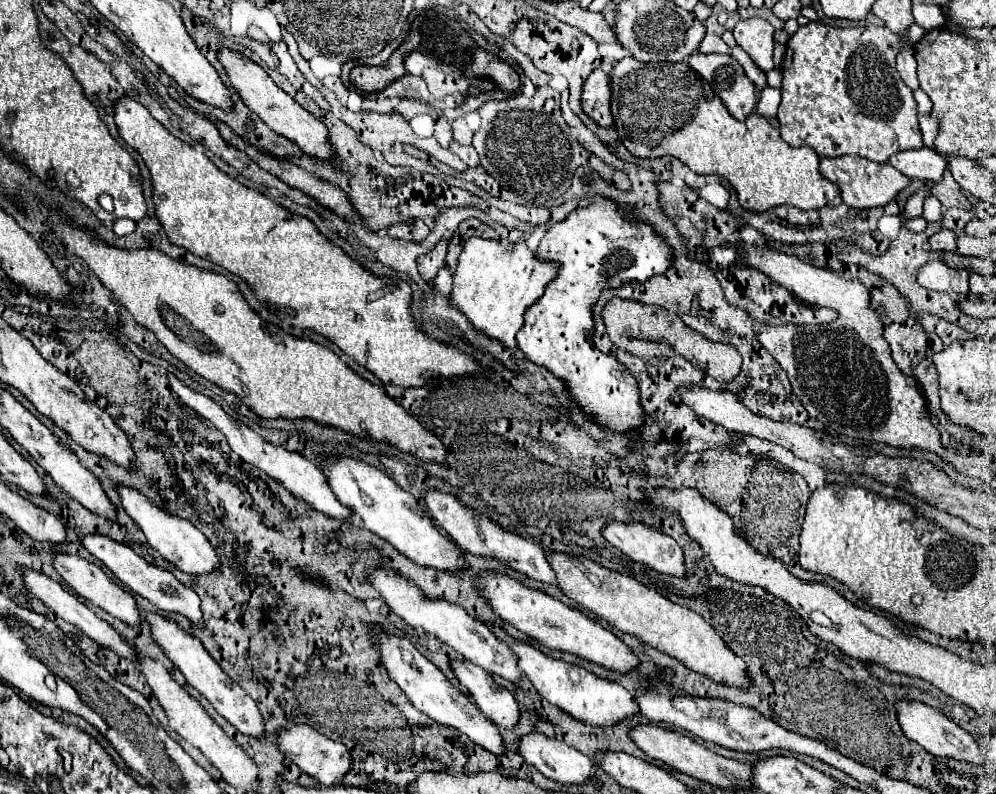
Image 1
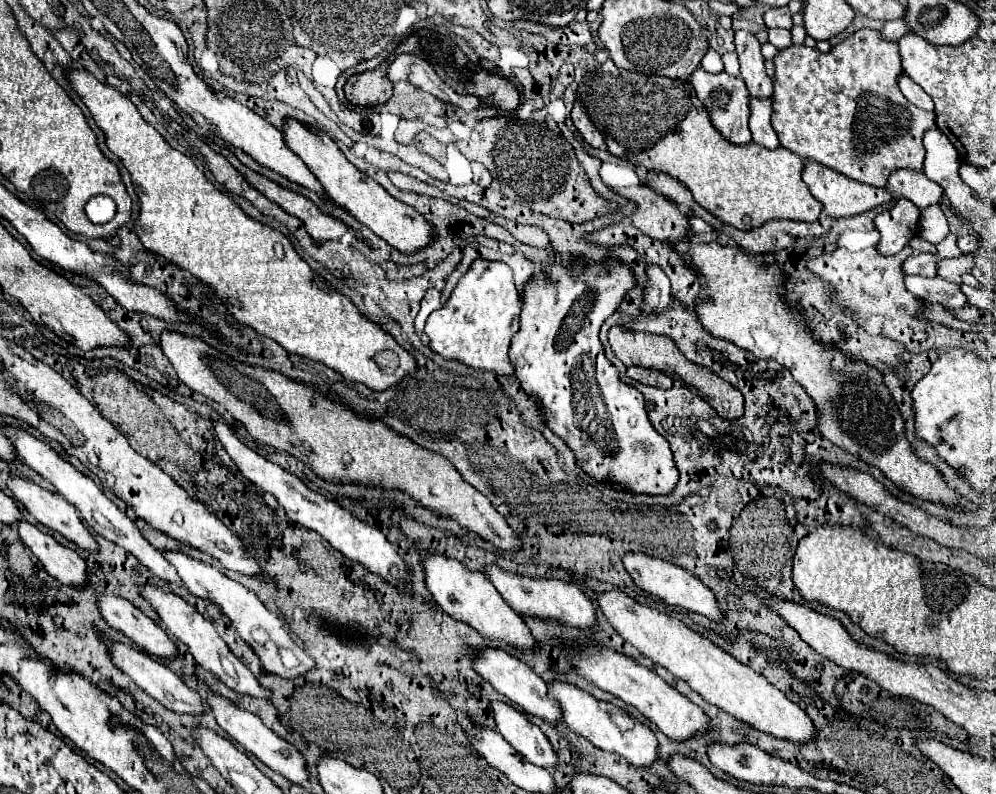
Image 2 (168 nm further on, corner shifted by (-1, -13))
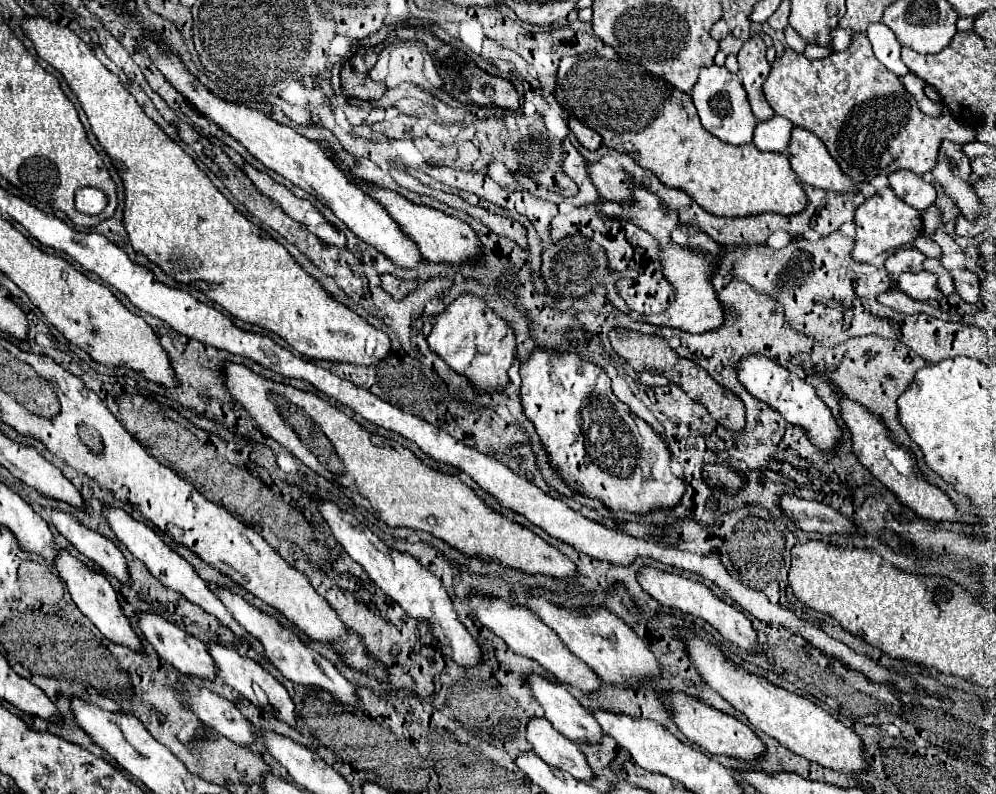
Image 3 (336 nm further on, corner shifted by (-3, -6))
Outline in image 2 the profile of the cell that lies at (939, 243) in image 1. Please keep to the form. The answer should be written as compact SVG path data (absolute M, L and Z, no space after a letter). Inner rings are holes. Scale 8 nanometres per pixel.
M915 254L903 262L903 274L917 274L917 276L937 276L933 254Z

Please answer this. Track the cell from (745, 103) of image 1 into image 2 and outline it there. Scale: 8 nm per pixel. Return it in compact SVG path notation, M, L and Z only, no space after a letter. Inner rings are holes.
M697 68L691 76L691 84L697 92L697 98L703 102L703 106L709 112L711 124L719 130L719 134L729 140L731 144L743 146L751 142L751 132L749 132L749 92L745 90L745 82L741 82L741 76L729 76L727 72L719 74L709 74L703 68Z

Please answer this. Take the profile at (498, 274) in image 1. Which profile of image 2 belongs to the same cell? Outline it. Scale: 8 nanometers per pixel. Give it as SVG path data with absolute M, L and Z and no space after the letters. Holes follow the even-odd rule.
M475 260L471 270L455 286L447 304L427 318L425 334L429 336L429 348L445 360L457 360L475 370L511 376L513 366L507 352L519 330L519 314L521 296L515 288L511 268L501 262Z

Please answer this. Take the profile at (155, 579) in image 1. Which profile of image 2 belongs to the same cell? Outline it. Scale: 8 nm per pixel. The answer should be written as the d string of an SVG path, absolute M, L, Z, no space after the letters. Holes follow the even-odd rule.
M145 584L141 588L141 596L145 596L151 606L157 610L157 614L161 616L165 628L183 644L189 646L189 652L193 654L195 662L205 668L207 672L211 672L217 680L221 680L223 684L227 684L231 690L239 692L239 694L247 694L247 696L253 696L253 698L265 698L265 700L271 700L271 690L263 688L257 678L253 676L253 672L239 662L239 658L229 650L229 646L223 642L223 638L217 634L217 630L211 626L209 620L205 620L193 606L185 604L183 598L175 596L175 594L169 594L165 592L163 588L157 588L157 586L151 586L151 584Z

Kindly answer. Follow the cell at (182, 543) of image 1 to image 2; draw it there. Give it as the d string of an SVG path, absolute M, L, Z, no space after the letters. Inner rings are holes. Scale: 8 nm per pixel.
M165 552L165 558L169 558L169 562L175 566L177 574L181 576L187 590L193 596L209 600L223 612L223 616L227 616L231 620L231 624L237 630L237 634L241 636L241 640L247 642L255 650L255 654L259 656L259 660L267 672L273 672L281 678L297 678L315 668L313 658L299 644L295 644L293 638L289 636L285 622L275 612L267 610L263 606L263 602L253 592L249 592L245 586L227 578L217 568L189 558L183 552ZM285 650L287 650L287 654L283 654Z

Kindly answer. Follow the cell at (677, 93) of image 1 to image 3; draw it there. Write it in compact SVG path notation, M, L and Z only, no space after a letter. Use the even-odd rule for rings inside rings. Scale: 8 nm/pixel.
M607 45L599 51L561 59L557 101L573 117L595 129L607 147L631 155L667 187L683 189L713 215L749 217L767 211L795 215L809 205L787 153L765 153L753 143L729 145L713 137L703 129L689 93L675 91L667 81L639 65L629 65Z

